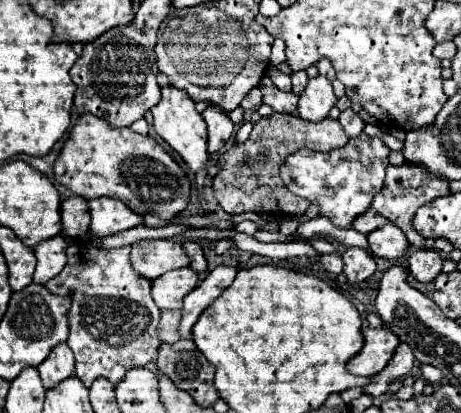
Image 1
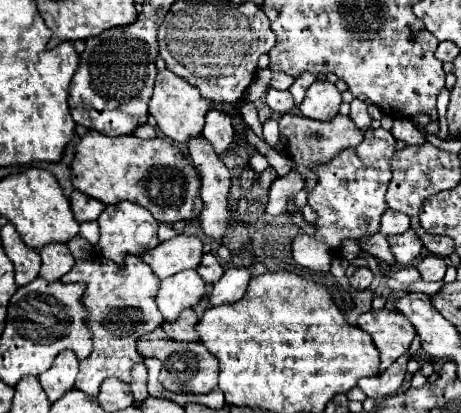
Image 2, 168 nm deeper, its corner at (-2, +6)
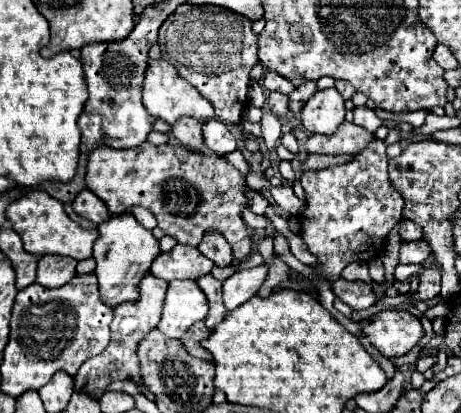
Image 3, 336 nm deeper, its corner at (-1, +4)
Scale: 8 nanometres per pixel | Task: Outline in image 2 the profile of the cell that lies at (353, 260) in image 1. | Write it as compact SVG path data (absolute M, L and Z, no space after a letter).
M360 266L360 268L354 272L354 276L350 278L350 284L352 284L354 288L358 288L358 290L364 290L364 288L370 286L372 278L374 278L372 270L370 270L368 266Z

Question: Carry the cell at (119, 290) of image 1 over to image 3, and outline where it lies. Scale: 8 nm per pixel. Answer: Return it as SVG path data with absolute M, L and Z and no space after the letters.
M147 274L141 280L139 294L141 298L137 302L121 304L113 310L113 322L111 322L111 344L103 350L103 354L89 358L75 376L75 390L77 392L93 392L93 390L105 390L111 382L117 380L131 380L135 386L141 386L143 378L139 374L139 360L137 360L137 344L149 334L149 330L157 328L161 310L163 310L163 298L167 292L167 282Z

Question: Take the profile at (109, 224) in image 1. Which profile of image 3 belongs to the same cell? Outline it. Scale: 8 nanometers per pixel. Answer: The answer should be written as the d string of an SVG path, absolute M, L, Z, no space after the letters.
M131 214L111 216L97 230L99 230L99 240L95 242L93 258L97 262L95 276L103 304L115 308L123 302L139 300L139 282L143 276L149 274L151 262L161 254L159 240L151 234L151 230L143 228Z

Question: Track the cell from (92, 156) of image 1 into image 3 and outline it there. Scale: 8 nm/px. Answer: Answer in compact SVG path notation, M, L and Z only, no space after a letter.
M143 142L141 146L129 148L129 150L113 150L109 146L99 146L89 156L85 182L87 182L87 188L107 204L113 216L123 214L131 206L149 208L155 214L159 228L165 234L173 236L179 244L199 246L201 238L207 232L219 232L231 244L235 260L239 262L245 260L253 250L253 240L243 220L243 210L247 206L247 196L243 190L245 176L235 166L231 166L223 156L209 156L209 154L191 150L189 146L183 146L183 144L153 146L149 142Z

